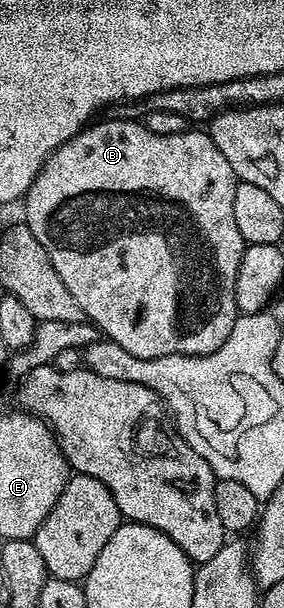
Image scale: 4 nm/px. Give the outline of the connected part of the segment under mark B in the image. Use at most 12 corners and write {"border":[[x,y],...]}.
{"border":[[98,120],[24,224],[127,355],[239,316],[238,180],[208,132]]}

